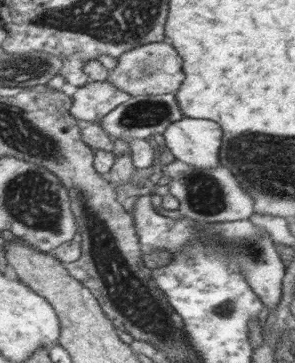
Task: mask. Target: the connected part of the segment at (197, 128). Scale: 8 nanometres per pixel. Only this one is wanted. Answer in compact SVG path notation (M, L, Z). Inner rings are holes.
M183 117L163 132L167 148L176 160L197 170L217 168L222 145L222 128L213 120Z

